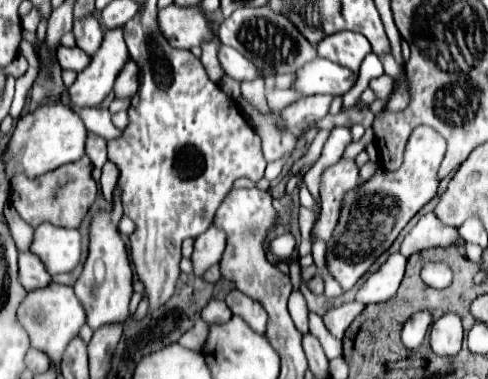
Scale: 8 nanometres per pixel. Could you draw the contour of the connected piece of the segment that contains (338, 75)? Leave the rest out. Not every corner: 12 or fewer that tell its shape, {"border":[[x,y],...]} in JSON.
{"border":[[315,58],[297,70],[305,94],[343,96],[357,84],[353,70]]}

